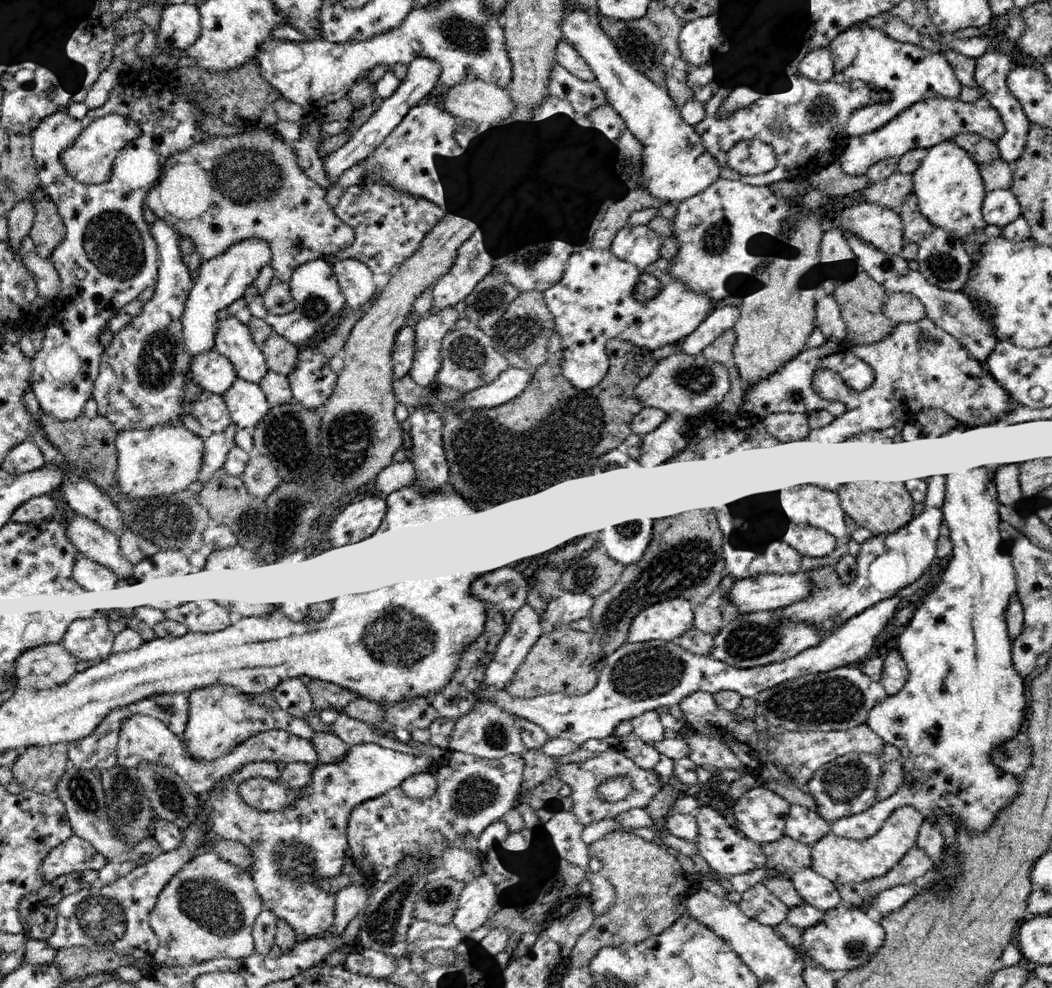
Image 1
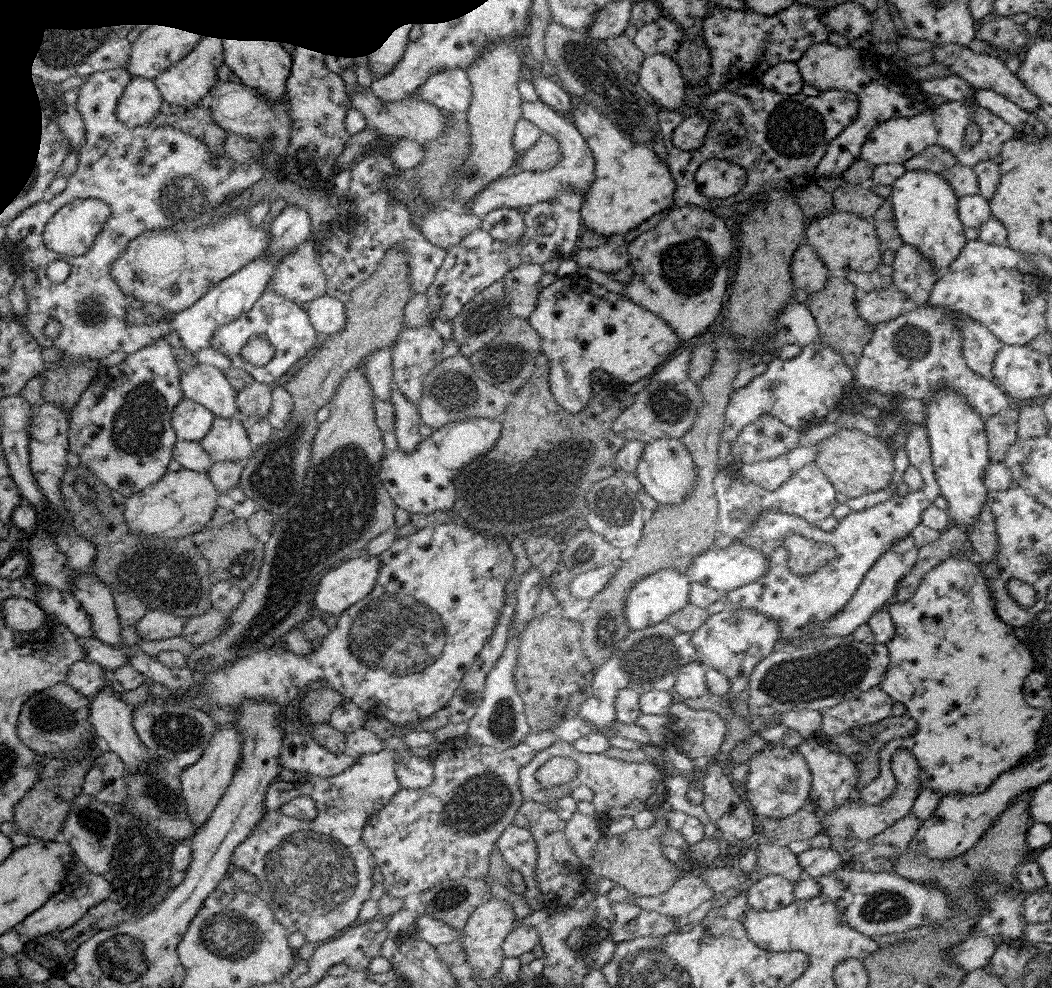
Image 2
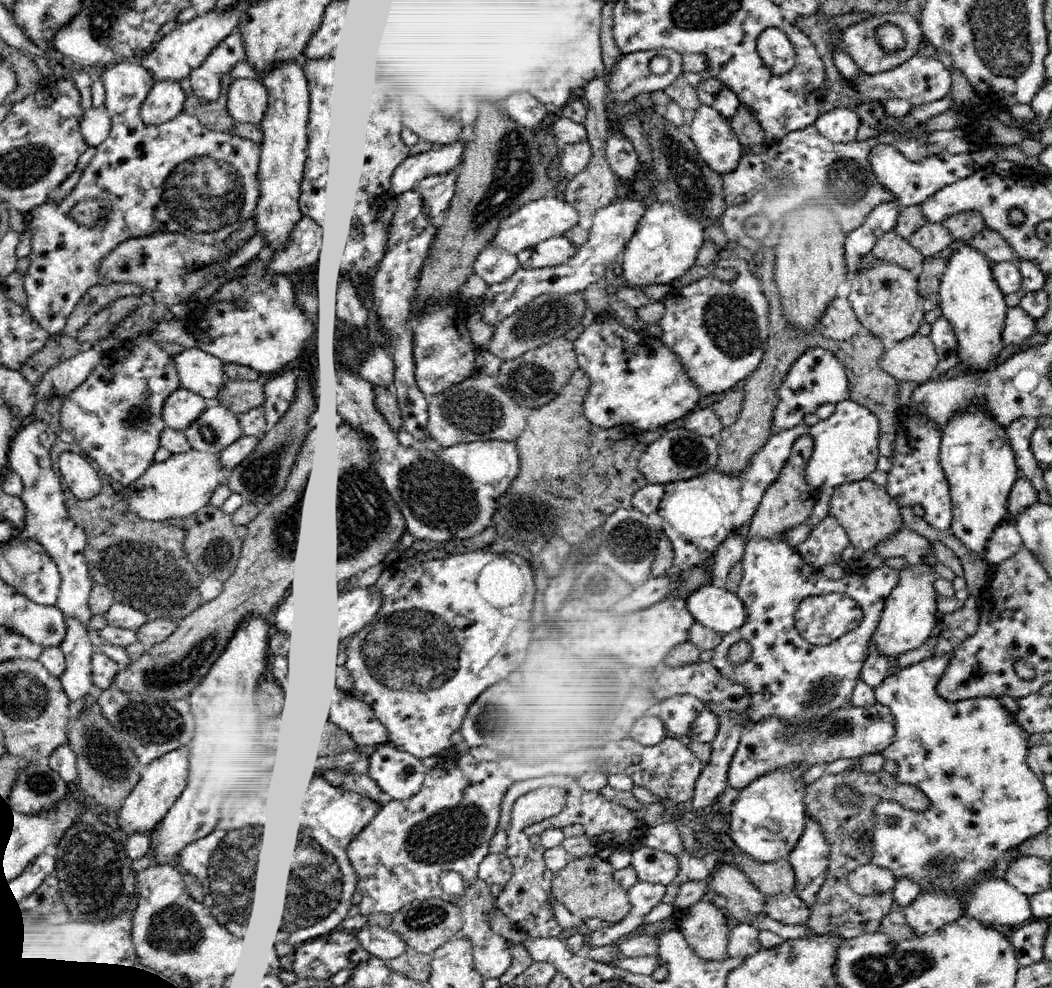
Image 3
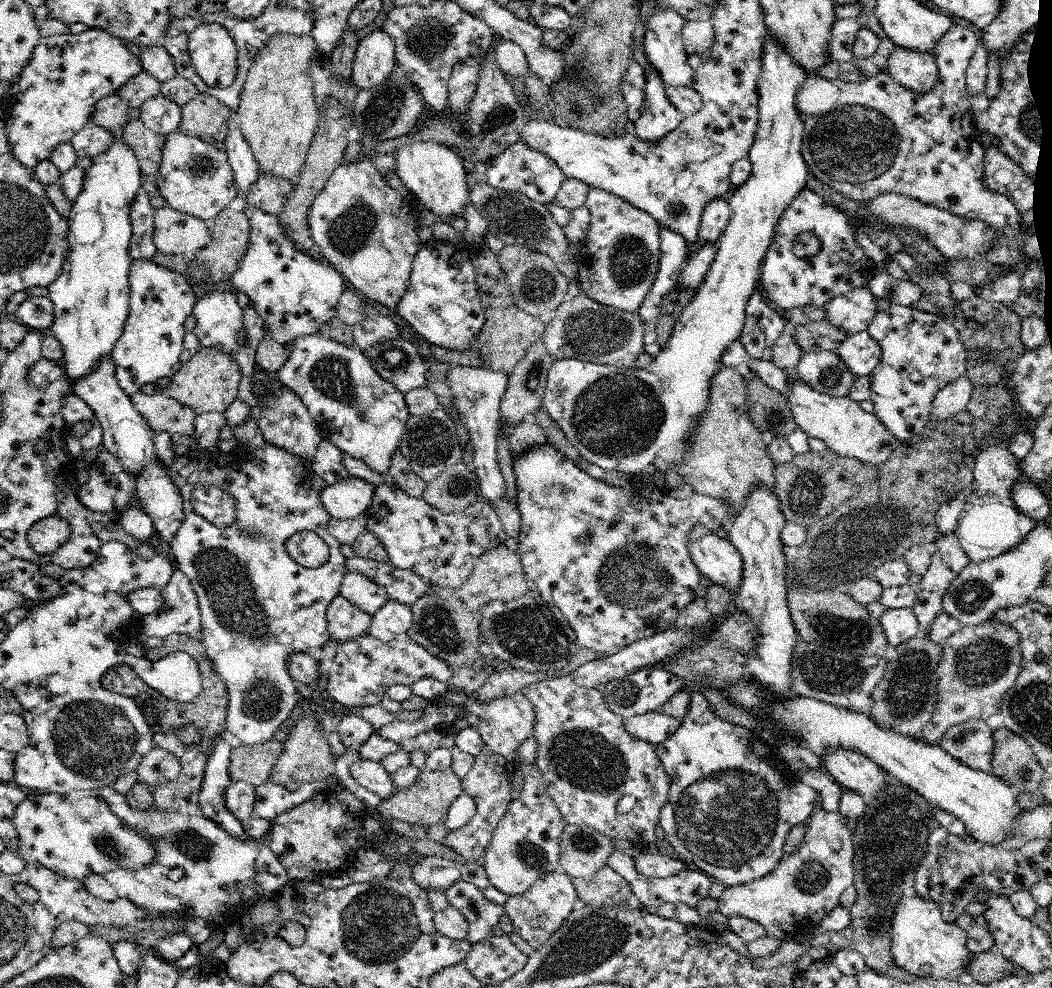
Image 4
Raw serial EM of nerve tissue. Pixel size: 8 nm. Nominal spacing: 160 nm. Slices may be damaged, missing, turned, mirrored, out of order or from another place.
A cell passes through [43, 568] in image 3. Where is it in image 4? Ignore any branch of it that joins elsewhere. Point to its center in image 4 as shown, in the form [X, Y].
[988, 523]

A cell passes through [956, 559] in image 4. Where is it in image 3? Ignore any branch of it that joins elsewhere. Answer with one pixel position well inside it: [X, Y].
[78, 650]

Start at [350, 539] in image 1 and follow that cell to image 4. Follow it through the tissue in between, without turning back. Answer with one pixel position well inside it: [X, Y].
[714, 559]

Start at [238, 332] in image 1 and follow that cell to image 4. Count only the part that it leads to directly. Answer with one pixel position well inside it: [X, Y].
[852, 312]

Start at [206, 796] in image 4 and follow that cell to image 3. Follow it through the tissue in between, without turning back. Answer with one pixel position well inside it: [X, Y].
[810, 860]

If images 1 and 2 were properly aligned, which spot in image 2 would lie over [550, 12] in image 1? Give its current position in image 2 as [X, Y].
[507, 32]

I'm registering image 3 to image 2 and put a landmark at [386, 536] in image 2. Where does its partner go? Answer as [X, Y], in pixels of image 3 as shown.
[401, 551]

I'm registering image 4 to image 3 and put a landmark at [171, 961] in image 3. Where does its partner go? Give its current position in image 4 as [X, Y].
[810, 909]

